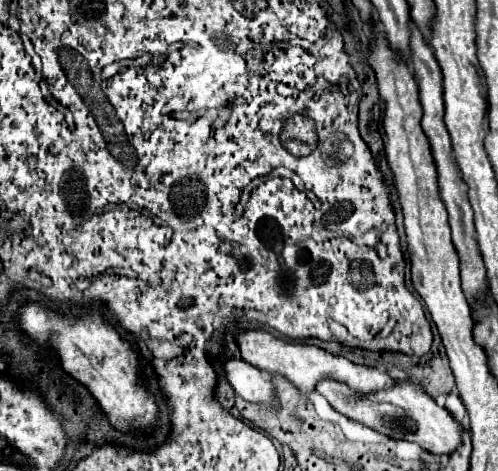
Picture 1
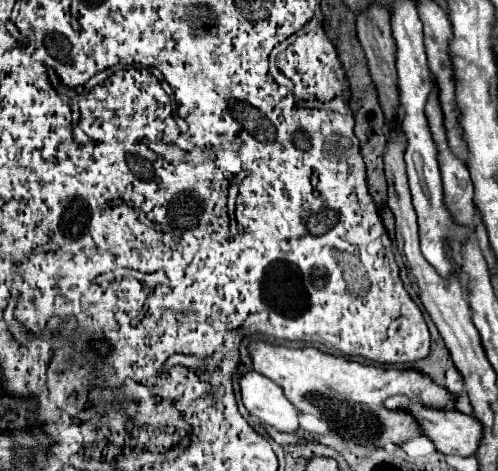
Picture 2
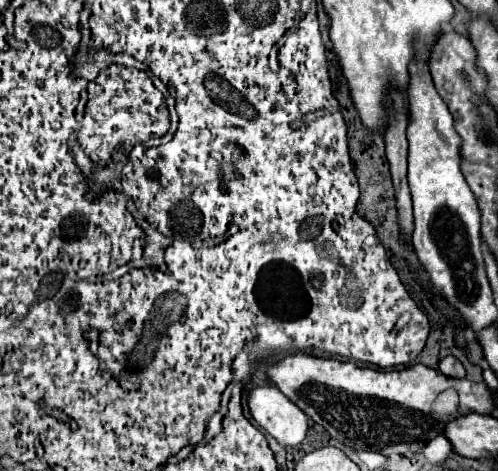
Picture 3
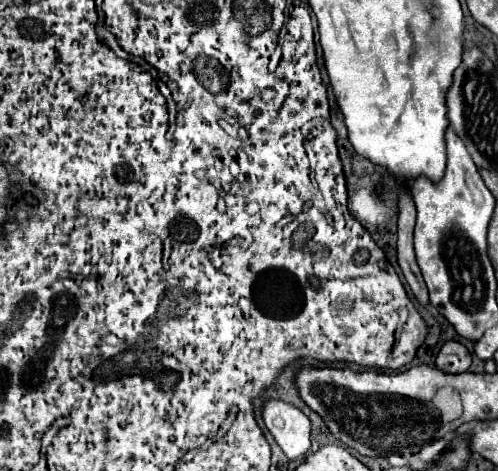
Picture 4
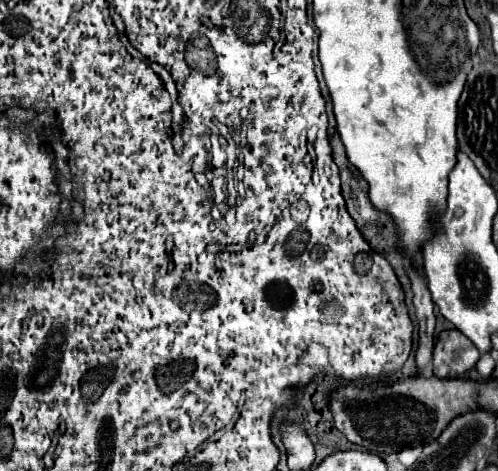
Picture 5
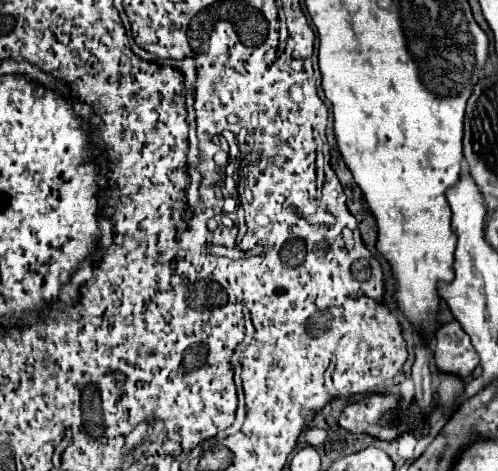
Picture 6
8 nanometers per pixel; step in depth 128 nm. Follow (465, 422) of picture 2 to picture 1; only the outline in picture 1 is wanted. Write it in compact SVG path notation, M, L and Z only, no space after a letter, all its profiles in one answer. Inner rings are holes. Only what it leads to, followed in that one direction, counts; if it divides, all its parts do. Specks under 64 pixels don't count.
M322 380L316 386L316 392L322 394L334 410L348 416L350 420L370 426L372 430L382 432L390 438L416 442L430 454L452 454L460 446L462 432L464 432L462 424L410 380L400 380L390 390L378 390L372 394L358 394L346 384L340 384L336 380Z

